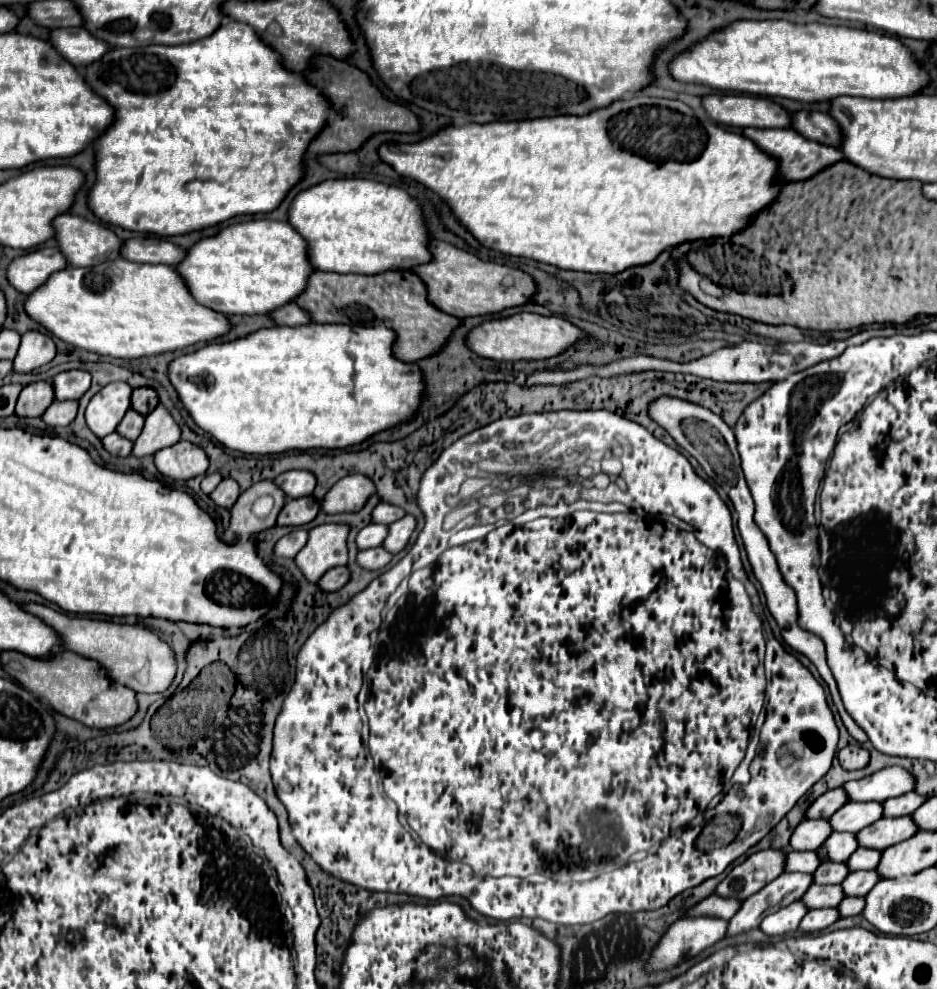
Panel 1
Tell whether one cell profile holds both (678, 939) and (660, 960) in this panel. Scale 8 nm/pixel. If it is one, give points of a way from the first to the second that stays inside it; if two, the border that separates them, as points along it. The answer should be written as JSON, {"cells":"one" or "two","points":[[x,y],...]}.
{"cells":"one","points":[[667,948]]}

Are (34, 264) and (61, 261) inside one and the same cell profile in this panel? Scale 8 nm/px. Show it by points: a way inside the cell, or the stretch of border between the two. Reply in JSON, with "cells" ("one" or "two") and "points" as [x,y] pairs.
{"cells":"one","points":[[47,262]]}

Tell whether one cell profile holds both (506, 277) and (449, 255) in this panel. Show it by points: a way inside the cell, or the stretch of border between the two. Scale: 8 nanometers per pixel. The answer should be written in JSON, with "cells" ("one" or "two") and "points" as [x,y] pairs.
{"cells":"one","points":[[477,277]]}

